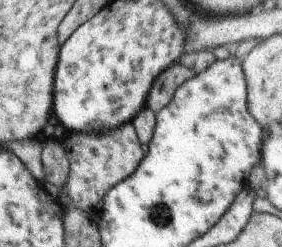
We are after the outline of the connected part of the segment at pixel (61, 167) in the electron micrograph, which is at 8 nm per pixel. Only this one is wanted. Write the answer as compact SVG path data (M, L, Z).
M54 138L48 139L42 146L41 160L45 172L43 182L53 184L61 192L69 176L69 160L61 141Z

